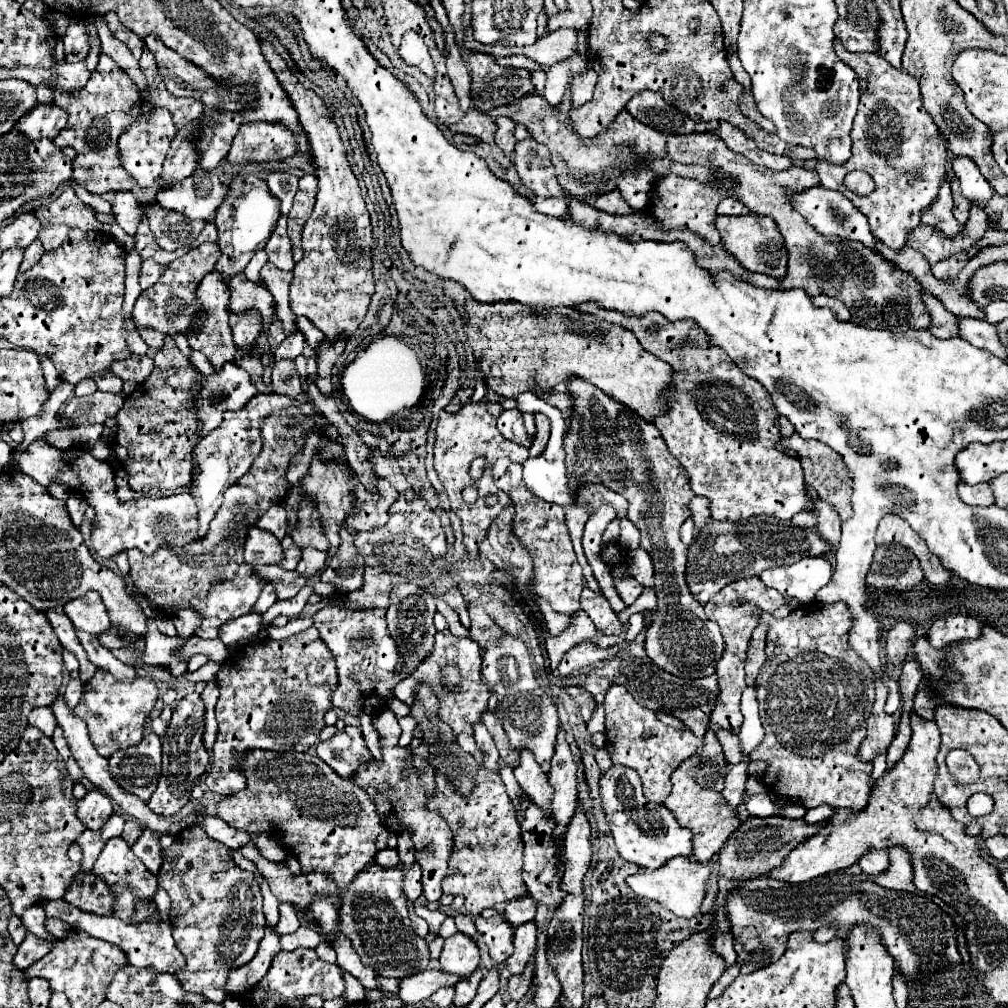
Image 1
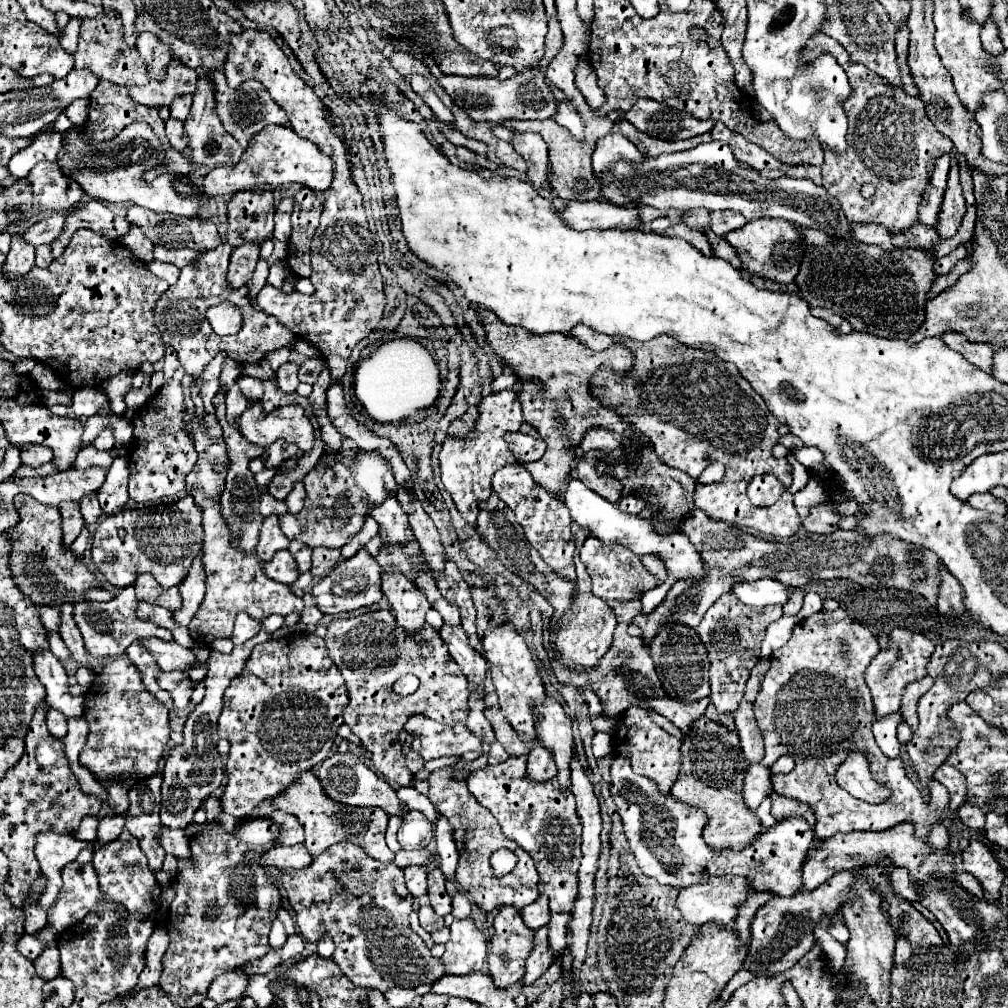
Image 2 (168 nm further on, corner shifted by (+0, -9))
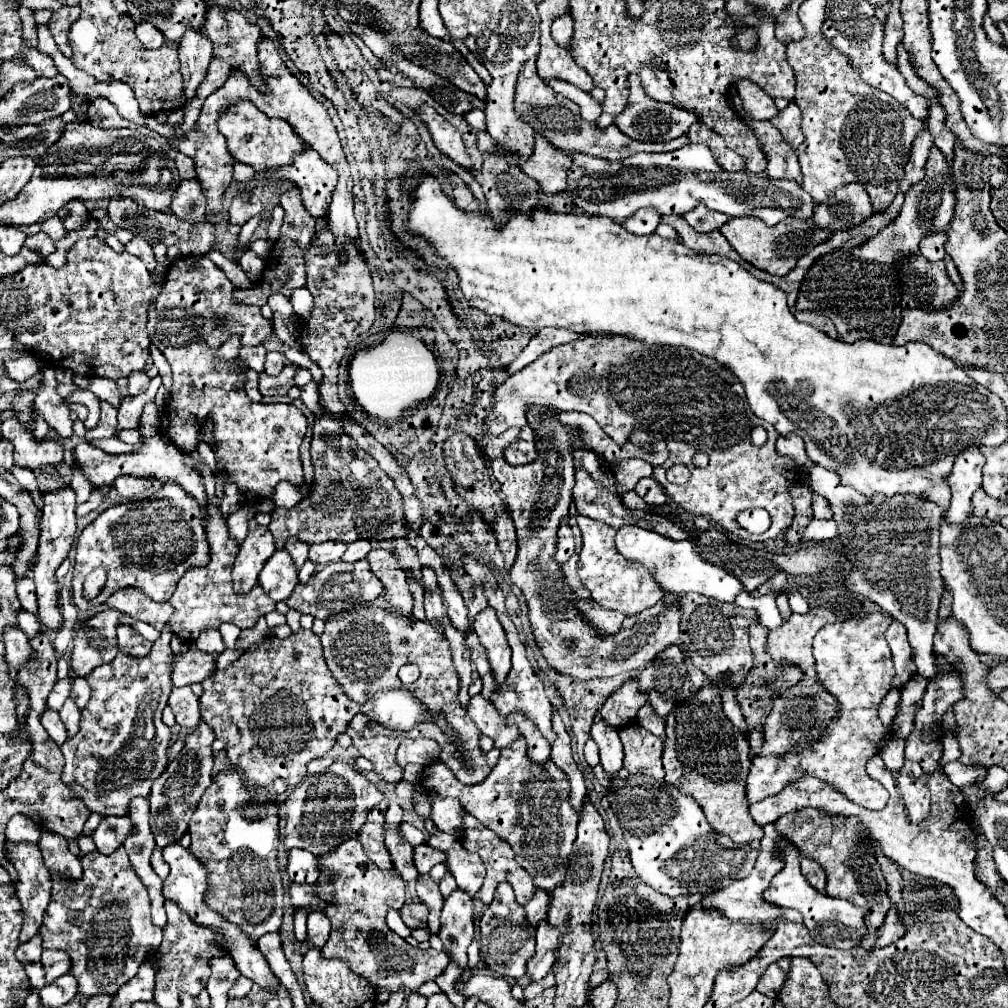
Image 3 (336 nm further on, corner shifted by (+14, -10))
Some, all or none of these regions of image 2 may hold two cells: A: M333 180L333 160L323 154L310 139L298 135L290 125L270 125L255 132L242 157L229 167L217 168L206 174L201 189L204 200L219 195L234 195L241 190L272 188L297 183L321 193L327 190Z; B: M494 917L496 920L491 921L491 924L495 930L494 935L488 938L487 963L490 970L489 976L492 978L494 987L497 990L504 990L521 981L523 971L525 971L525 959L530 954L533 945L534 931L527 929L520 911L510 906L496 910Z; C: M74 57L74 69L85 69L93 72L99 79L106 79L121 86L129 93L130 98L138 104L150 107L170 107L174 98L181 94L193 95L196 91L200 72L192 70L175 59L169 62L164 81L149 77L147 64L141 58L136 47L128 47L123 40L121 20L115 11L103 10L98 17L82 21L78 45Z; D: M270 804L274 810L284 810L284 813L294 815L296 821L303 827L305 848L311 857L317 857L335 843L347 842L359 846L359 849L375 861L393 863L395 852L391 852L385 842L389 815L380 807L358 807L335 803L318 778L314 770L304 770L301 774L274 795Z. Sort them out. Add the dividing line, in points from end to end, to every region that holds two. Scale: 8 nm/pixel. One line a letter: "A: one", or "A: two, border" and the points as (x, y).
A: one
B: one
C: one
D: one

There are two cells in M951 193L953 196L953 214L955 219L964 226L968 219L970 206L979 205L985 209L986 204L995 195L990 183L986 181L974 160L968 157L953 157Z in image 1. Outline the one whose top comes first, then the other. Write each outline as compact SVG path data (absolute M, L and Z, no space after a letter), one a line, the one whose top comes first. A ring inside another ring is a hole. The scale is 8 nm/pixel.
M953 157L953 172L961 185L963 197L985 209L986 204L995 195L990 183L986 181L974 160L968 157Z
M952 175L951 193L953 196L953 214L955 219L960 223L960 226L964 226L968 219L970 206L974 204L967 197L963 197L961 192L961 185L959 185L958 178Z

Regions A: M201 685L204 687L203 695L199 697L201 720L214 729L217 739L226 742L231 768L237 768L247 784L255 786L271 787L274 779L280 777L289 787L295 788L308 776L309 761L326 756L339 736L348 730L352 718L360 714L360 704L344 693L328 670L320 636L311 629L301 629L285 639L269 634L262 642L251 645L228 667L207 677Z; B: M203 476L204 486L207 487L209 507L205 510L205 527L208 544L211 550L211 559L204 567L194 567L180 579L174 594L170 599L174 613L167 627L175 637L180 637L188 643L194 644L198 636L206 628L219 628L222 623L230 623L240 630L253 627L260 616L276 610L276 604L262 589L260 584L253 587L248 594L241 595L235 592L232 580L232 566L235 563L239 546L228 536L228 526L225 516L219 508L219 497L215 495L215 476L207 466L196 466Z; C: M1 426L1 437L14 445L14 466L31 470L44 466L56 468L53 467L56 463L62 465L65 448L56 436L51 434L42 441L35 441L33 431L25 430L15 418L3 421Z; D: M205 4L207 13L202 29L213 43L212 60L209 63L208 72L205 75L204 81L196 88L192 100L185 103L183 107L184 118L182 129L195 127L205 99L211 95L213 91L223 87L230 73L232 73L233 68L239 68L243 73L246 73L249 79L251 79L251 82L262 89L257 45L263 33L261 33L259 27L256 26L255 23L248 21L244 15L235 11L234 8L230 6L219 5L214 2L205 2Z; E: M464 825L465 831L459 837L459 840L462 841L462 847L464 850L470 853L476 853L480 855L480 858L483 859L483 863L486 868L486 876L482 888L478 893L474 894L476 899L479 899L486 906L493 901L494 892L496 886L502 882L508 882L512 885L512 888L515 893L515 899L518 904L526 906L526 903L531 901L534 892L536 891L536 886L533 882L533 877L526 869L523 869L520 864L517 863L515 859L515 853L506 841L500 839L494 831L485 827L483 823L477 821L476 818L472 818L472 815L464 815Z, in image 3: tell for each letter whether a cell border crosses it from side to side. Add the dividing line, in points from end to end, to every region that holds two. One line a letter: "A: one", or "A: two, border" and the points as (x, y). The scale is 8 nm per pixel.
A: one
B: one
C: one
D: one
E: one

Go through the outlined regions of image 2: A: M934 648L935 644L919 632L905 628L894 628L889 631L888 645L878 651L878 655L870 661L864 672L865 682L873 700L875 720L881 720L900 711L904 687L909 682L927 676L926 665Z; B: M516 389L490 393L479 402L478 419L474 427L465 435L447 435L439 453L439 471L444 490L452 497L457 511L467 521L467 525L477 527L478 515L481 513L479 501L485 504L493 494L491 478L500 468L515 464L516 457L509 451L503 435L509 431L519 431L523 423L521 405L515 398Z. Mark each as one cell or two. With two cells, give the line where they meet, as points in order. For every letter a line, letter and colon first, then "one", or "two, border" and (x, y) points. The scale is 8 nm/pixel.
A: one
B: one

